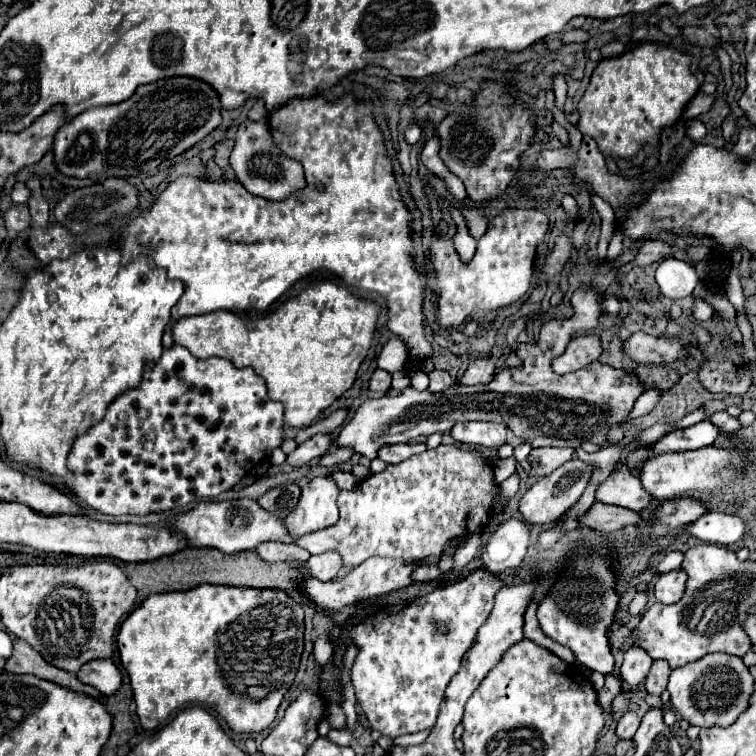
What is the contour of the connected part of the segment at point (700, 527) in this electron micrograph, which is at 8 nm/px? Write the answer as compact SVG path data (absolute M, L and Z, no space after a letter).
M722 511L706 513L686 527L692 537L714 545L732 545L740 541L744 537L744 529L746 525L738 515Z

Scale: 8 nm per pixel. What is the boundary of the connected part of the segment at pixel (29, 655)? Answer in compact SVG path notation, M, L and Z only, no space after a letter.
M14 639L14 651L6 659L4 669L10 673L30 673L30 675L36 675L40 679L48 679L52 683L58 683L66 689L74 689L80 693L88 693L92 697L100 697L98 691L92 691L92 687L80 683L76 679L76 675L60 671L58 667L52 667L50 663L46 663L42 659L42 655L34 647L30 647L24 639Z

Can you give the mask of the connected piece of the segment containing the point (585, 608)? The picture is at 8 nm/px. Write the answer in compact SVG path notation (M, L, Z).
M580 557L570 563L564 577L560 577L560 581L552 585L550 597L546 597L538 607L538 621L544 633L560 645L566 645L584 667L604 675L614 669L614 657L610 653L606 637L606 631L614 621L614 613L620 601L614 585L616 575L612 571L610 559Z

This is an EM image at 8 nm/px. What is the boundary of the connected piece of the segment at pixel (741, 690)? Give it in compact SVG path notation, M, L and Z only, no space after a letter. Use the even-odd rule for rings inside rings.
M712 653L696 663L688 663L672 671L668 681L670 701L680 717L688 719L690 725L698 727L728 727L732 725L740 711L748 707L748 697L752 693L752 675L740 657Z

